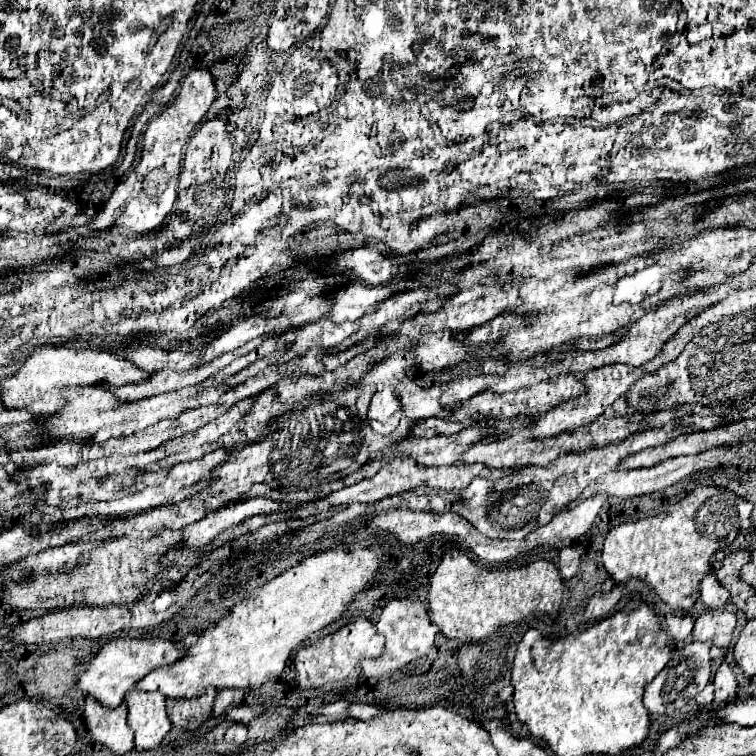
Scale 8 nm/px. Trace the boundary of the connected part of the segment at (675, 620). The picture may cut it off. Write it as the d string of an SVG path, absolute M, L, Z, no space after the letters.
M668 614L666 616L666 626L668 626L668 634L674 638L674 642L692 642L692 628L694 628L694 620L684 614Z

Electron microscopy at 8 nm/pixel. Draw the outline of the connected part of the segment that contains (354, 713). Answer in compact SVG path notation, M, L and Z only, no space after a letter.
M354 702L348 709L348 713L351 717L358 718L361 720L368 720L378 715L380 712L380 706L372 706L369 704L360 704Z

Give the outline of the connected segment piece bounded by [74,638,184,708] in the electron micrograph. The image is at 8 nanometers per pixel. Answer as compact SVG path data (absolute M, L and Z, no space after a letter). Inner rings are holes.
M116 638L110 640L100 648L98 654L94 654L88 662L82 664L82 672L76 680L76 690L94 698L106 708L116 708L124 694L140 682L150 670L156 670L160 666L168 666L176 662L176 658L182 658L184 650L178 650L174 642L170 640L136 640L136 638Z

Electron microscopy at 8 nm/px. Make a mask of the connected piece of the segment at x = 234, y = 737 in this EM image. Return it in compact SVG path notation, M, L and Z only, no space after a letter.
M242 724L230 726L228 732L226 732L226 736L224 736L224 740L226 740L228 744L232 744L232 746L242 746L242 744L248 740L248 730L246 730L246 726L242 726Z

